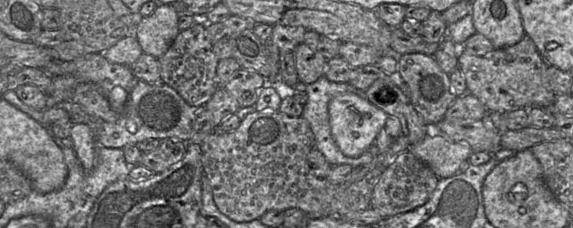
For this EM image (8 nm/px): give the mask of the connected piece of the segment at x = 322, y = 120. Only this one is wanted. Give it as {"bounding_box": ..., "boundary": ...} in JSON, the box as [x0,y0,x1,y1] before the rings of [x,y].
{"bounding_box":[302,76,378,168],"boundary":[[[324,76],[305,86],[305,91],[308,100],[303,106],[302,117],[309,122],[314,134],[314,148],[320,151],[332,166],[348,164],[356,168],[369,164],[378,155],[376,143],[359,157],[352,158],[344,155],[332,137],[328,113],[329,102],[334,97],[344,93],[354,93],[366,98],[365,92],[350,83],[332,82]]]}

